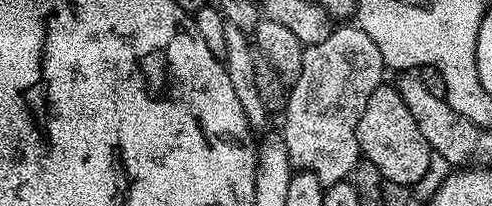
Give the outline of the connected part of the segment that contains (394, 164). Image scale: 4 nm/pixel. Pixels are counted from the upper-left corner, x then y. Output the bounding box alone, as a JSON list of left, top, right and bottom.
[358,86,432,186]

